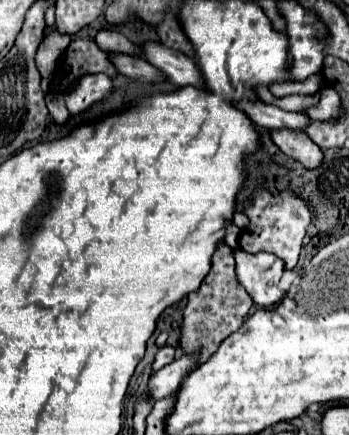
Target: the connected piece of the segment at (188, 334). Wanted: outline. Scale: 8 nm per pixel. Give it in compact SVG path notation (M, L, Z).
M222 242L218 244L218 248L212 256L212 268L210 268L208 276L204 278L202 286L196 292L190 292L186 298L188 298L188 304L184 308L184 320L180 326L178 344L180 344L184 354L194 354L194 350L196 350L198 364L194 364L190 368L190 372L192 372L218 350L220 342L228 334L236 332L242 326L244 316L248 314L248 310L254 302L252 302L250 294L244 290L244 286L238 282L238 276L234 270L232 250Z

